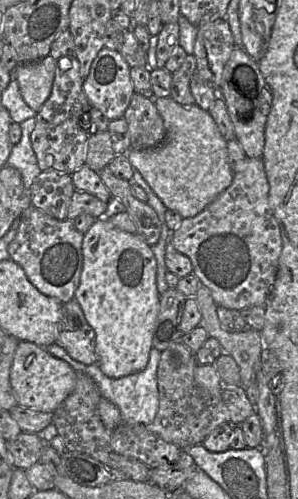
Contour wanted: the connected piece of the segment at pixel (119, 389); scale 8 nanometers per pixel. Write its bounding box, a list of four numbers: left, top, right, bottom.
[45,343,161,425]

